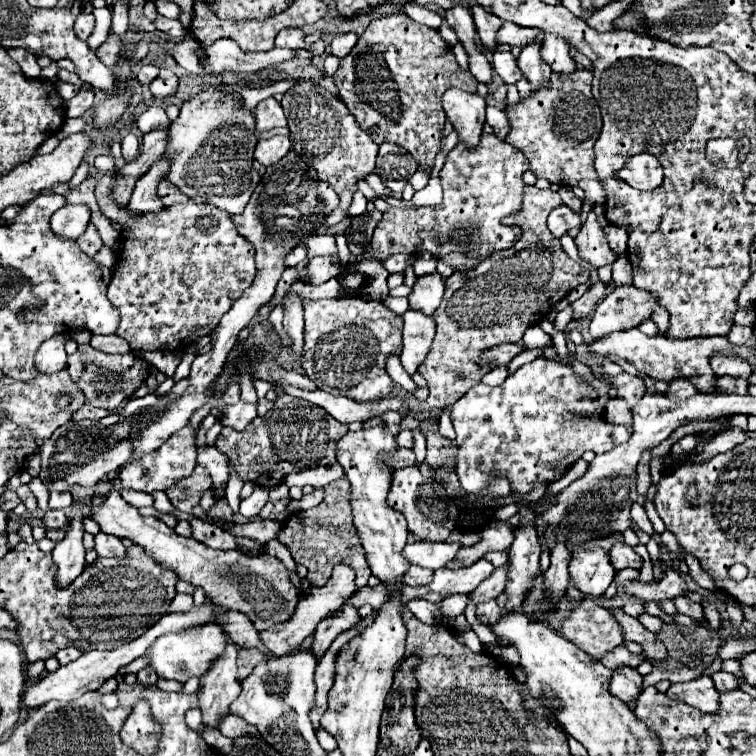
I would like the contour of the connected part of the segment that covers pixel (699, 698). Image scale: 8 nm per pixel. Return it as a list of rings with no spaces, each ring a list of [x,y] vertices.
[[[699,676],[685,684],[671,684],[669,696],[703,712],[719,710],[719,692],[709,676]]]

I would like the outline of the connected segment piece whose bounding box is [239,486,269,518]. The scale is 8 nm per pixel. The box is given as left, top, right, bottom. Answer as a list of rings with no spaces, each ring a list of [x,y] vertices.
[[[257,486],[257,488],[255,488],[255,492],[253,492],[249,498],[245,498],[245,500],[241,502],[239,514],[241,514],[241,516],[245,516],[245,518],[249,518],[249,514],[259,514],[259,512],[261,512],[261,508],[267,504],[267,500],[269,500],[267,490]]]

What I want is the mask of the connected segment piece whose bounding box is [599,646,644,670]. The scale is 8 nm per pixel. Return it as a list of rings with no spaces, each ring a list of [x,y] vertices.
[[[619,646],[611,652],[608,652],[599,662],[613,670],[622,664],[637,668],[643,660],[644,658],[642,655],[634,655],[630,653],[625,646]]]

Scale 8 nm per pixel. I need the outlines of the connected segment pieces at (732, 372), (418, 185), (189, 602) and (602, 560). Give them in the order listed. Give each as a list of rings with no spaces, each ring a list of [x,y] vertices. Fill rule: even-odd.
[[[715,354],[711,358],[711,368],[717,376],[733,376],[733,378],[749,378],[753,372],[751,366],[747,368],[745,360],[733,356],[721,356],[721,354]]]
[[[419,168],[417,172],[415,172],[415,174],[409,178],[408,181],[410,182],[415,191],[419,191],[427,185],[430,179],[430,175],[431,174],[425,172],[423,168]]]
[[[177,594],[172,600],[169,608],[163,612],[163,615],[171,613],[185,613],[190,611],[193,605],[193,596],[188,594]]]
[[[597,548],[597,550],[577,550],[571,556],[569,562],[569,574],[575,588],[591,598],[603,596],[609,584],[615,578],[615,568],[611,566],[609,556]]]

